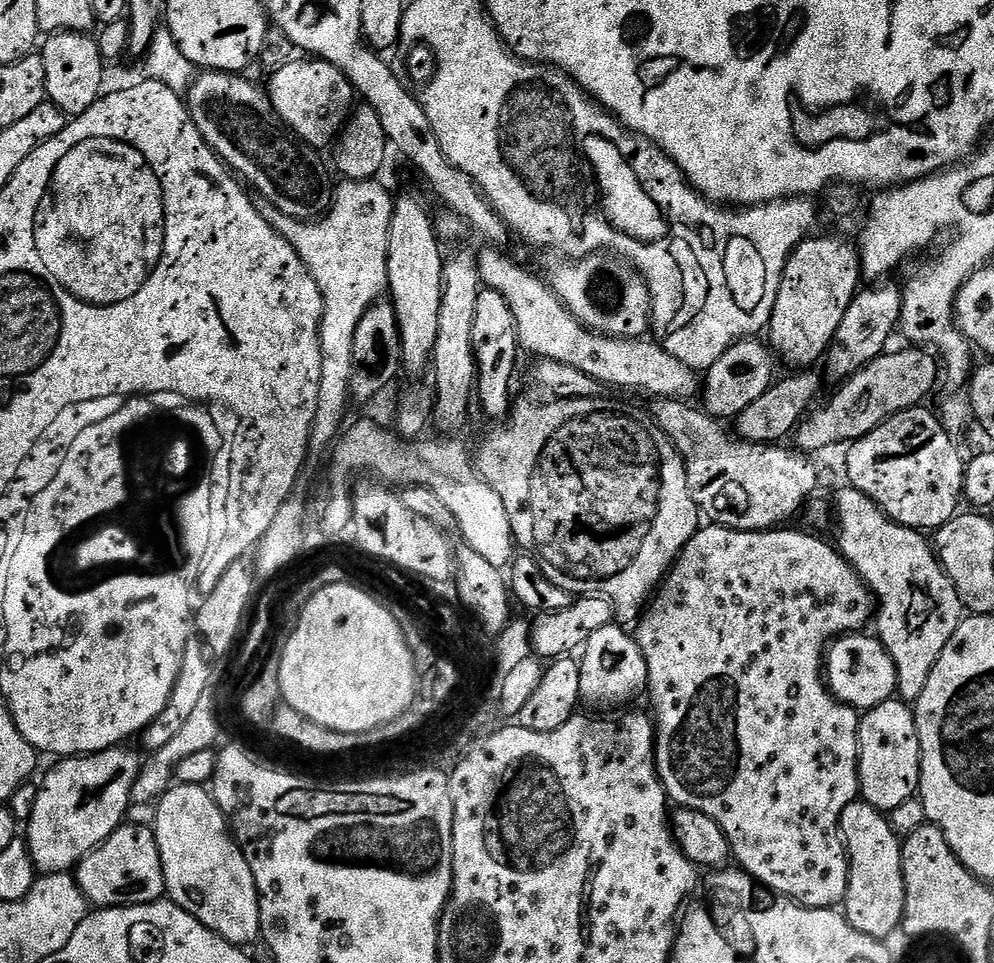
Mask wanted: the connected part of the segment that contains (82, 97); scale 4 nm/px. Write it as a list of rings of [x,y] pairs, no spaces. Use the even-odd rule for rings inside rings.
[[[53,32],[47,37],[44,49],[39,53],[42,62],[46,66],[46,90],[48,91],[47,99],[51,103],[57,104],[61,110],[69,117],[75,118],[81,116],[94,102],[99,100],[102,95],[100,87],[104,84],[104,67],[105,61],[100,55],[100,46],[95,39],[91,40],[91,35],[83,32]]]

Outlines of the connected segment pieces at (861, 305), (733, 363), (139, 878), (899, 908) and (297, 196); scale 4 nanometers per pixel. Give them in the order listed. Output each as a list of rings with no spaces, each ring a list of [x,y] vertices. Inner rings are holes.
[[[890,281],[875,283],[859,291],[846,310],[842,323],[835,331],[831,346],[825,352],[823,371],[825,379],[833,384],[840,384],[851,377],[857,370],[864,368],[872,360],[884,354],[887,342],[894,326],[901,321],[903,315],[903,293],[897,284]]]
[[[745,338],[738,341],[714,366],[710,366],[702,380],[702,396],[704,392],[703,411],[715,416],[721,422],[731,421],[742,414],[750,402],[758,402],[762,394],[766,394],[774,383],[772,376],[772,359],[774,353],[767,343],[756,338]]]
[[[125,822],[106,842],[99,844],[74,869],[77,886],[89,905],[97,909],[127,908],[134,904],[152,904],[165,899],[164,871],[155,831],[143,824]]]
[[[857,798],[842,810],[840,834],[848,851],[848,889],[842,905],[850,926],[862,934],[884,940],[904,922],[906,886],[902,874],[902,840],[892,829],[891,819],[865,800]]]
[[[201,71],[186,91],[188,113],[192,115],[194,126],[198,126],[202,138],[211,146],[212,151],[253,193],[256,191],[261,196],[261,201],[274,205],[290,218],[311,222],[323,216],[332,204],[334,179],[320,157],[323,155],[294,135],[274,110],[267,91],[261,85],[259,88],[258,85],[251,84],[246,77],[247,75],[235,72]]]

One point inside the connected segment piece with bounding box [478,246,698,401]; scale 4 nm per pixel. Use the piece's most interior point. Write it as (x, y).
(545, 329)

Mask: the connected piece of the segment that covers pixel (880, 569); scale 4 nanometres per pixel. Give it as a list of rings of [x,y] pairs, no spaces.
[[[844,486],[837,494],[836,504],[834,500],[834,528],[835,524],[835,547],[863,578],[865,586],[874,597],[874,632],[896,667],[896,691],[899,699],[915,702],[922,690],[926,690],[930,670],[934,670],[946,642],[950,642],[954,630],[958,630],[966,615],[964,604],[958,598],[958,590],[944,573],[940,557],[936,555],[936,549],[930,543],[929,537],[927,540],[923,531],[894,522],[869,496],[862,494],[857,488]]]

